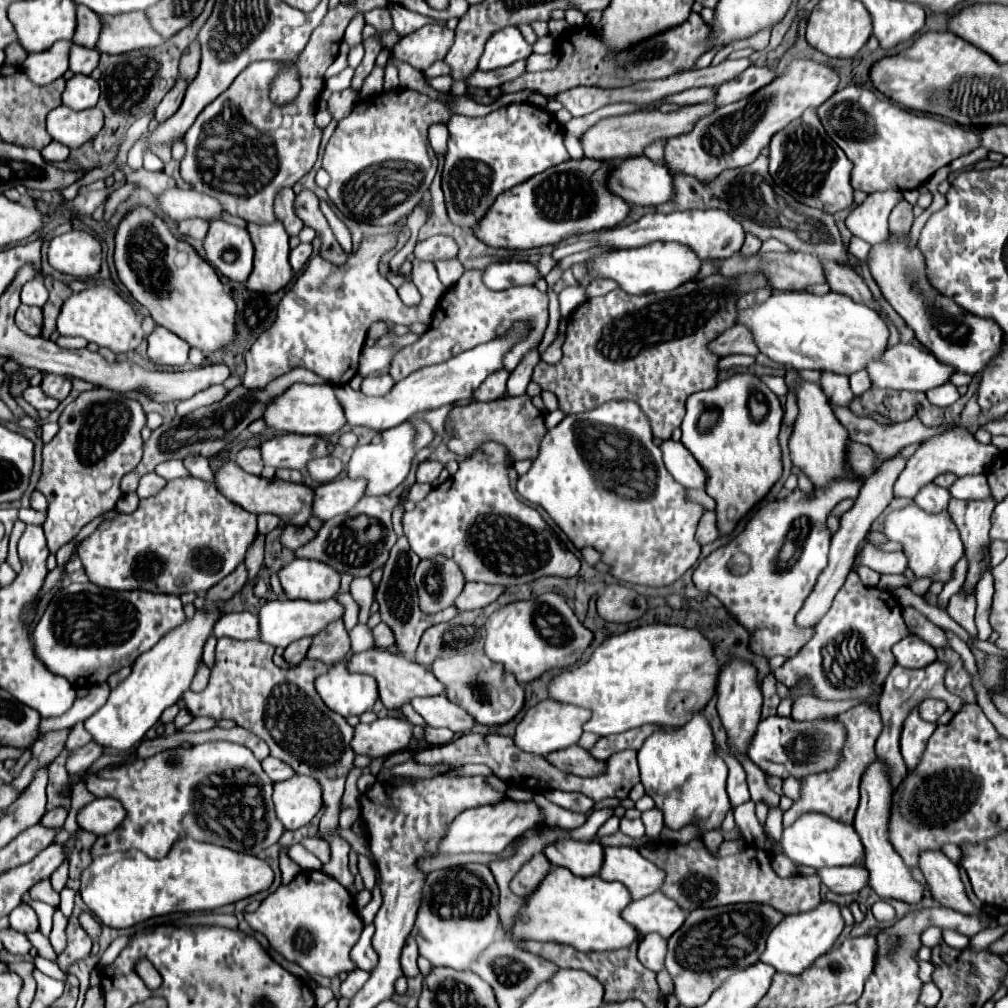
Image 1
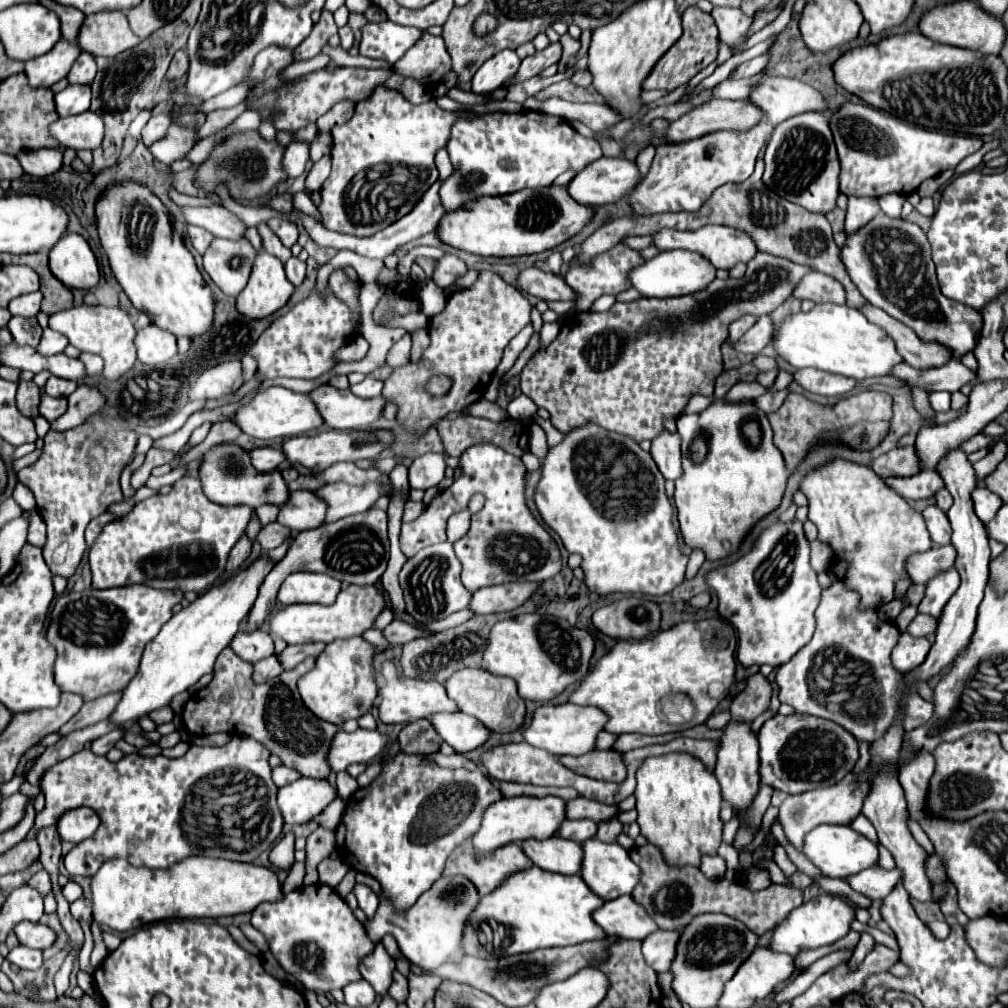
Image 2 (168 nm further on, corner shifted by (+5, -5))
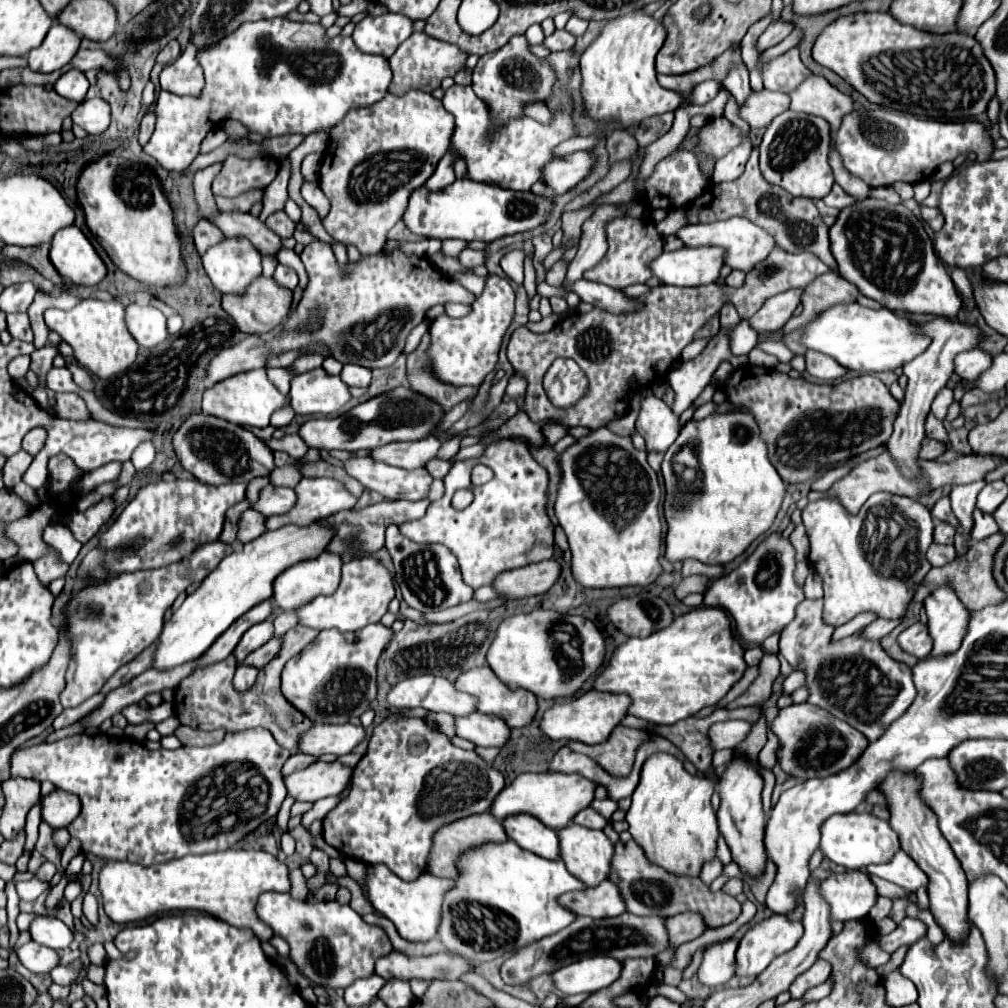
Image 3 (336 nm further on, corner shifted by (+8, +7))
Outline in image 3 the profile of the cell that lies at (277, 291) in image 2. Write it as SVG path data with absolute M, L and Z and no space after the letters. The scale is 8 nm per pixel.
M262 275L250 283L246 295L242 295L242 297L224 295L222 297L222 309L234 319L238 331L242 331L246 335L264 335L264 333L272 331L274 327L282 325L290 313L290 305L292 305L292 291L274 285L274 279L266 279Z

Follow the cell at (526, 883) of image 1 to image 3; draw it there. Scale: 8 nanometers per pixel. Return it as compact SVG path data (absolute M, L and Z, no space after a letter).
M480 813L480 815L472 815L472 817L464 817L464 819L458 819L458 821L452 821L448 825L442 825L436 833L434 833L434 839L432 839L432 849L430 849L430 855L428 855L428 863L426 863L426 871L436 875L436 877L448 877L448 879L454 879L458 875L456 871L456 859L462 851L466 851L468 847L474 847L474 845L482 845L486 841L506 841L506 833L504 833L504 827L498 819L494 819L490 813Z

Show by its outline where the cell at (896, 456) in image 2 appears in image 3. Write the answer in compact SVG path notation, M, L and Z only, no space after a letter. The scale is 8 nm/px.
M924 439L924 443L922 443L922 451L920 451L920 459L936 459L938 455L942 455L942 453L946 453L948 449L946 449L946 443L942 443L942 441L936 441L936 439Z

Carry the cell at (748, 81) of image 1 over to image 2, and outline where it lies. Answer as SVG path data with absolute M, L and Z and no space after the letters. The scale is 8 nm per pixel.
M763 75L751 89L747 101L759 107L765 121L771 125L779 125L781 121L809 109L825 111L825 99L813 87L791 77Z

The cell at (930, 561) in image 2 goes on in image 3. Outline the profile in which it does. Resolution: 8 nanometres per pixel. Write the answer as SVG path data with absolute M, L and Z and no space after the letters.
M932 543L932 547L928 549L928 561L932 561L934 567L942 567L942 565L948 565L952 559L956 557L956 549L954 545L938 545L938 543Z

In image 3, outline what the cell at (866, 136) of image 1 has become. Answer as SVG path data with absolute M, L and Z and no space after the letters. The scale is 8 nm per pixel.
M856 109L846 115L840 131L834 135L836 147L844 161L844 167L864 179L868 187L884 187L896 181L918 183L932 177L938 165L954 161L962 153L976 153L976 161L988 161L994 143L988 129L978 121L964 123L940 123L932 119L918 119L892 109Z

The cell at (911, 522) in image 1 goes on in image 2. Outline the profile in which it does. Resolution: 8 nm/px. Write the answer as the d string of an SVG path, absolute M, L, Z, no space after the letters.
M951 565L945 571L939 571L925 585L925 597L919 603L919 613L929 613L933 617L939 617L941 609L945 607L945 601L957 591L957 587L959 587L959 573L955 565Z

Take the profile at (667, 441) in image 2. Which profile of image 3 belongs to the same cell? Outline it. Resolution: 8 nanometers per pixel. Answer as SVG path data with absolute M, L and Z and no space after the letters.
M650 389L640 391L640 415L636 419L636 431L644 437L648 451L666 451L680 433L678 417L670 413L670 407L654 397Z

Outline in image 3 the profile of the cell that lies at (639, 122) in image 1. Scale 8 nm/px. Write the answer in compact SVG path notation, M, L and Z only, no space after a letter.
M764 89L762 93L752 93L746 105L740 107L740 117L748 121L752 129L768 127L772 119L784 113L790 107L790 97L786 93L770 93Z

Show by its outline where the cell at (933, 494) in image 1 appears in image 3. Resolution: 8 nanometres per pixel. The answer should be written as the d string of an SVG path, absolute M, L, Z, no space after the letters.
M936 521L936 529L934 529L934 543L940 545L952 545L954 543L954 529L950 529L950 525L942 525L942 521Z

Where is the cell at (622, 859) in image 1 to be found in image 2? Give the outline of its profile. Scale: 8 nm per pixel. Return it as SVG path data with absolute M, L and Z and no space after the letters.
M589 839L583 843L583 867L581 877L605 901L617 899L621 895L631 895L641 883L641 869L629 857L629 853L619 843L603 843L599 839Z

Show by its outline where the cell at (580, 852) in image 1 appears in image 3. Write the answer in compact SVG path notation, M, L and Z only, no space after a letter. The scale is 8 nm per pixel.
M518 813L502 821L508 837L522 849L542 855L544 859L558 859L558 837L556 831L542 825L528 813Z

